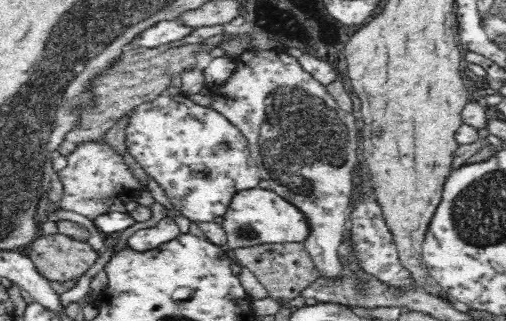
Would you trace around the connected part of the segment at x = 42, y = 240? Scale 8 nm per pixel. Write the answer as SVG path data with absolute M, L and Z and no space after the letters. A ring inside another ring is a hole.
M57 233L44 234L33 241L27 256L33 260L38 273L48 281L76 282L89 273L98 255L87 242Z

